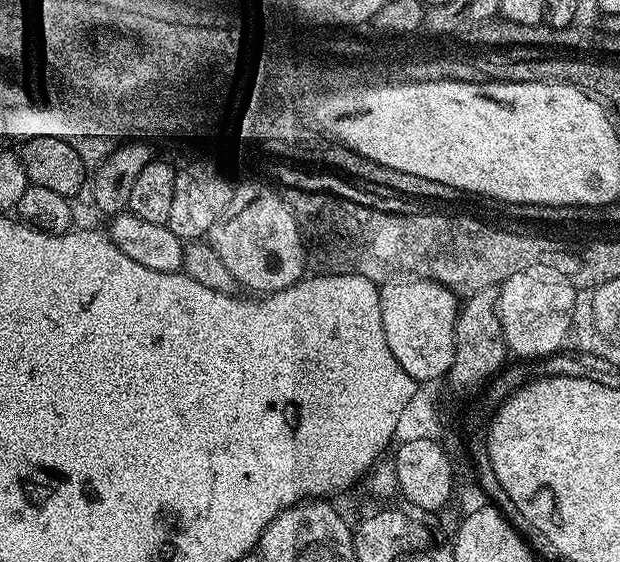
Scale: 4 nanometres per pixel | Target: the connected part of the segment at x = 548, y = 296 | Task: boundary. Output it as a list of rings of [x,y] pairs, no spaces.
[[[544,267],[530,268],[514,274],[499,285],[499,290],[502,334],[513,357],[532,362],[559,353],[565,347],[563,344],[567,342],[568,331],[572,328],[578,296],[570,279]]]

